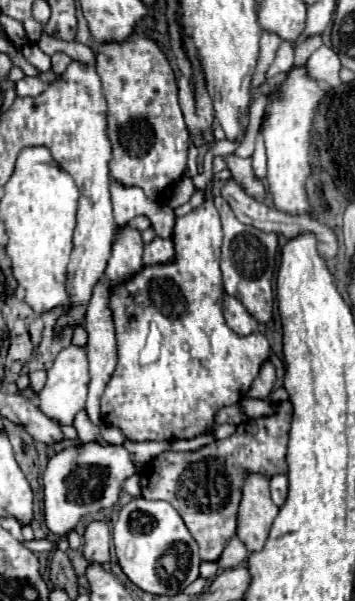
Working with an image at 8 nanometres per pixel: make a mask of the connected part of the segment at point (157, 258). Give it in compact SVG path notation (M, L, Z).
M155 238L151 244L145 246L145 264L153 266L153 264L165 264L171 262L175 258L175 250L173 250L173 240L171 238Z

